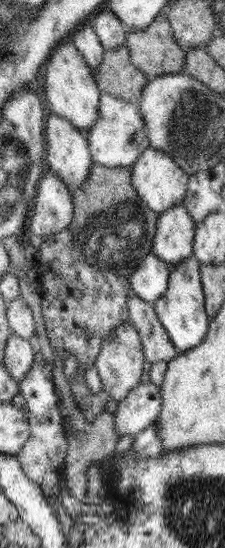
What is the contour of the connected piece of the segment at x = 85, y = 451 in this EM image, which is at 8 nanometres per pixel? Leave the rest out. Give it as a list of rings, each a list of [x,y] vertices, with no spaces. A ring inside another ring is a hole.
[[[61,358],[54,359],[52,368],[52,381],[56,389],[56,394],[60,398],[60,412],[63,416],[65,426],[67,426],[66,440],[67,453],[64,459],[64,484],[69,489],[69,493],[79,501],[87,499],[87,470],[93,462],[103,461],[107,456],[113,456],[114,450],[119,440],[114,430],[113,413],[104,411],[97,415],[92,423],[88,423],[82,411],[78,408],[72,396],[70,381],[67,381],[63,374],[63,365],[65,360]]]

